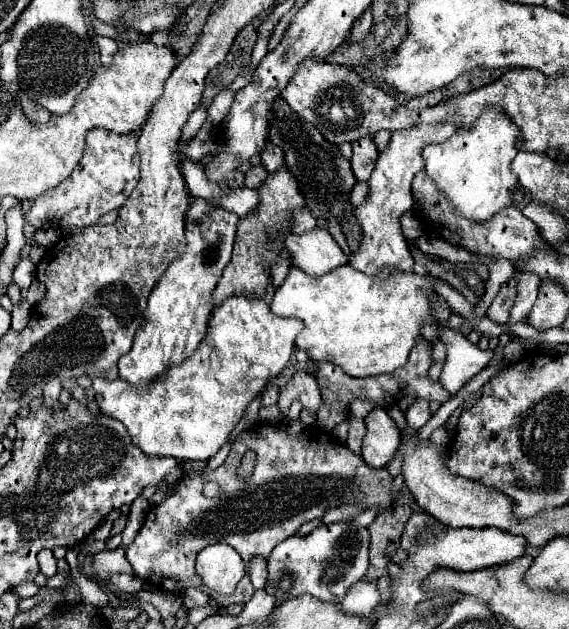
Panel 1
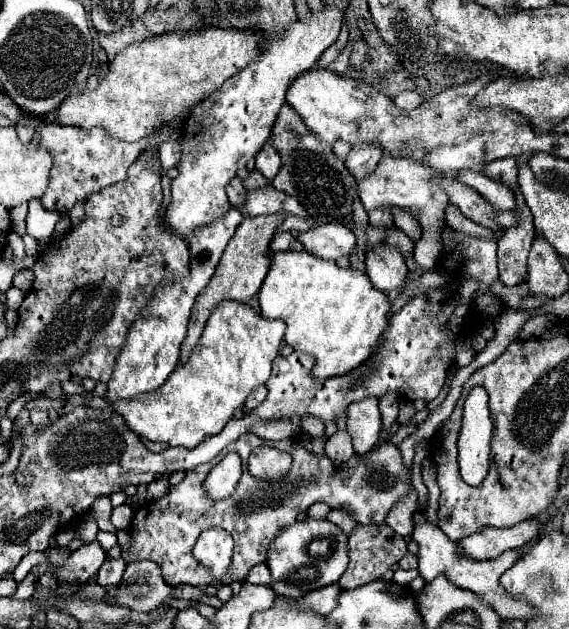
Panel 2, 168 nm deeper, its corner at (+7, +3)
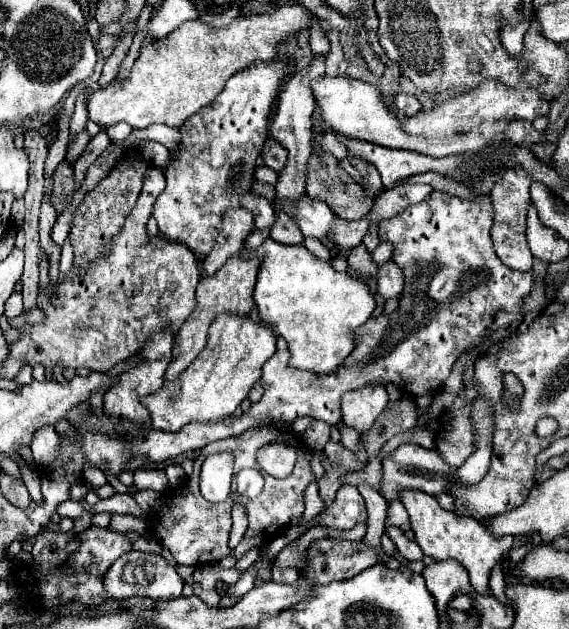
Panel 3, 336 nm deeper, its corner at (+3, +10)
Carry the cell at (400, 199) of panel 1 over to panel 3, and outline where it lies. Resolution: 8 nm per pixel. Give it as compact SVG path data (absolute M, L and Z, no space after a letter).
M386 262L384 266L378 268L378 294L384 300L400 298L402 286L404 286L402 270L398 270L398 266L394 266L394 262Z

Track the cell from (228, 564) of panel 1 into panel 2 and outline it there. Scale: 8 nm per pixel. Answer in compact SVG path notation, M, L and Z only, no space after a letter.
M210 529L198 537L192 555L214 579L222 579L232 563L232 547L230 533L224 529Z

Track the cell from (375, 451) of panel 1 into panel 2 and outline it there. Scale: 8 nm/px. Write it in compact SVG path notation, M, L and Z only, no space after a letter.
M366 397L348 409L348 433L352 435L356 455L366 455L380 441L382 417L378 399Z

